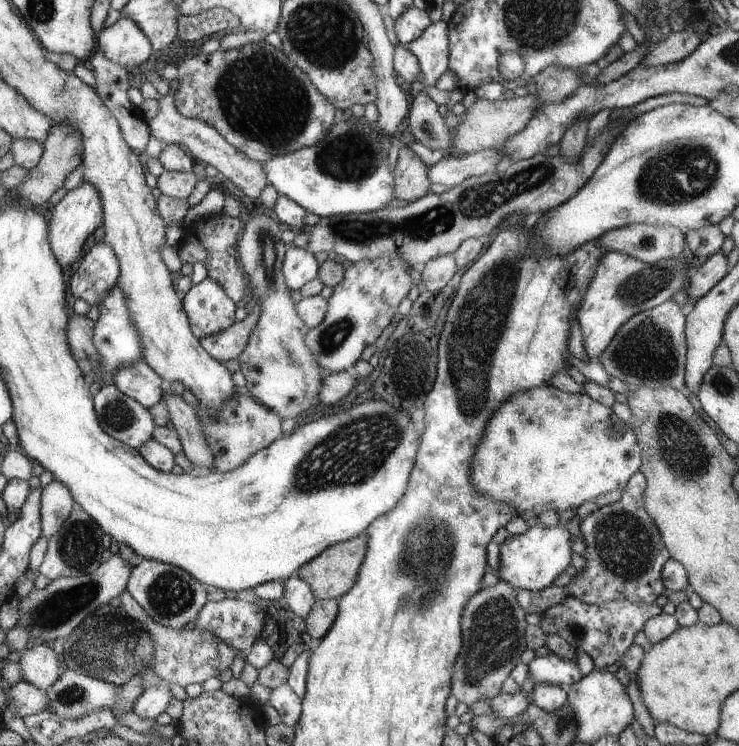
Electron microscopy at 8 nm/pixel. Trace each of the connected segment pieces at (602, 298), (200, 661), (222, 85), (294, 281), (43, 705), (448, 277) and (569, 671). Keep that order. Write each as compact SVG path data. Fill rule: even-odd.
M606 252L588 285L583 304L576 316L582 331L585 351L589 360L599 362L604 350L615 340L616 333L636 314L672 299L680 290L688 266L681 260L664 260L656 264L640 262L621 252Z
M128 589L124 590L120 594L121 609L124 614L131 616L133 619L136 619L138 622L143 623L143 626L147 629L148 634L151 634L151 637L155 641L155 664L152 666L154 673L160 676L161 680L165 680L169 684L178 684L179 686L186 687L190 683L201 683L209 677L218 677L220 670L226 670L232 665L232 661L235 656L244 654L239 654L231 646L228 646L225 642L219 640L217 636L214 636L208 630L200 630L200 628L195 627L190 630L186 627L182 629L173 629L167 626L164 626L160 623L157 623L150 615L146 614L146 610L132 598L130 591Z
M256 41L238 50L220 48L212 54L198 52L178 60L175 66L179 72L180 88L176 90L173 100L180 112L188 118L211 123L240 154L256 162L266 163L275 156L318 145L335 125L335 106L308 78L306 72L300 70L282 49L276 49L270 43Z
M295 246L288 247L283 269L289 290L300 290L319 276L318 260L311 251Z
M18 682L15 686L5 688L8 700L8 710L14 716L24 718L42 712L48 707L48 696L46 691L32 686L29 682Z
M453 254L435 258L434 261L427 262L421 266L422 284L421 290L442 290L448 282L459 276L458 266Z
M552 653L548 656L536 657L527 665L528 676L535 685L559 686L567 691L583 677L577 664Z

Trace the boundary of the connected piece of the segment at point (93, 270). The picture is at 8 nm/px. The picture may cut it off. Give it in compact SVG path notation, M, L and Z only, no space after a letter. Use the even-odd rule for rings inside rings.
M98 242L80 259L80 266L72 274L68 288L74 299L98 306L119 284L121 276L119 257L115 250L107 242Z

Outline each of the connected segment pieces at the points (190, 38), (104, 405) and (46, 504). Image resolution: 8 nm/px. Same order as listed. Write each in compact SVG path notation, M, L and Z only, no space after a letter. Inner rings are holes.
M224 8L204 10L198 16L179 17L179 39L184 42L198 42L206 36L225 36L241 30L240 16L234 16L233 12L228 12Z
M114 384L95 391L93 404L102 430L112 438L134 450L152 439L155 424L149 409L122 394Z
M52 481L42 488L42 534L49 539L63 528L75 509L75 497L64 483Z

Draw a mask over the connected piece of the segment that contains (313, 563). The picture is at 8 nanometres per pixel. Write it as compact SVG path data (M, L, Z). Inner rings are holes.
M364 532L354 538L330 545L318 557L307 562L296 574L312 587L312 592L317 599L339 599L350 592L352 586L356 584L358 570L366 560L368 539L368 533Z

